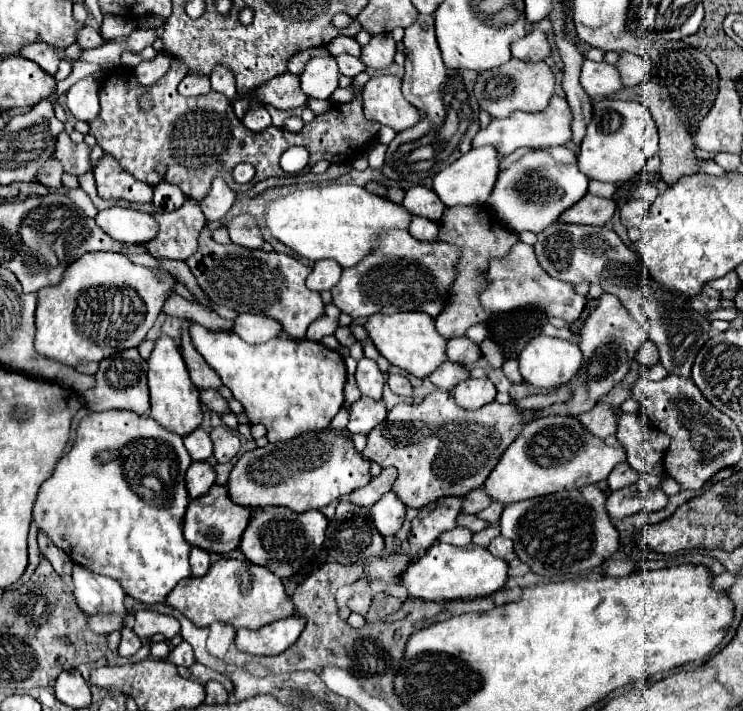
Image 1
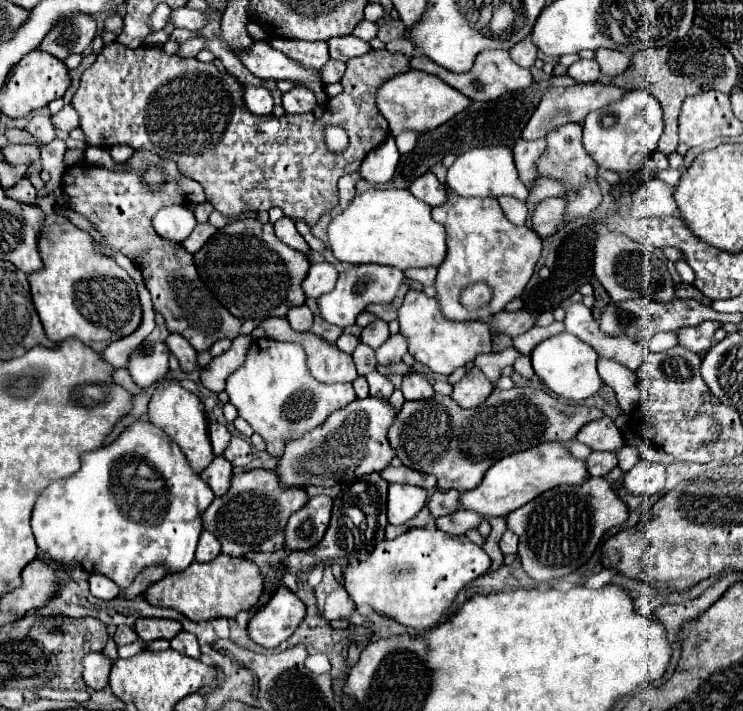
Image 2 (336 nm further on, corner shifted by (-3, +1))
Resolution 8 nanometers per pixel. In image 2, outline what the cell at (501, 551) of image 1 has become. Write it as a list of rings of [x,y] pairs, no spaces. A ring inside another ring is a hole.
[[[506,531],[500,539],[500,551],[504,555],[516,555],[518,551],[518,537],[512,533],[512,531]]]

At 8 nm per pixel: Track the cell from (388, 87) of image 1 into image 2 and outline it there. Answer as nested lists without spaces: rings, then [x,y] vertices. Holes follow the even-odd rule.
[[[408,71],[388,79],[376,95],[376,103],[380,113],[386,117],[390,125],[390,133],[396,137],[402,131],[432,131],[438,125],[450,121],[454,115],[464,111],[470,105],[470,99],[462,95],[458,89],[446,85],[436,75],[428,75],[424,71]]]

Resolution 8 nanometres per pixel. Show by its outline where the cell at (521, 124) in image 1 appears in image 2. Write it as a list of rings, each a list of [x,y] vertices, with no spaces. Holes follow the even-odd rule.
[[[594,81],[594,83],[578,83],[578,85],[572,85],[572,87],[552,87],[548,89],[548,93],[542,97],[536,113],[530,117],[528,125],[524,127],[524,133],[522,137],[524,139],[542,139],[548,135],[548,131],[560,127],[560,125],[566,125],[566,123],[582,123],[584,117],[594,111],[594,109],[600,109],[612,101],[618,101],[626,95],[628,91],[622,89],[622,87],[616,87],[612,83],[602,83],[602,81]]]

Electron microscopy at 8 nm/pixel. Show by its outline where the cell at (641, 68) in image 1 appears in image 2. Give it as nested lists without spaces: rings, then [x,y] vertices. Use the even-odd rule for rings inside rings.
[[[598,49],[596,51],[596,61],[602,69],[604,75],[608,77],[616,77],[620,73],[624,73],[630,65],[630,57],[620,53],[620,51],[612,51],[612,49]]]

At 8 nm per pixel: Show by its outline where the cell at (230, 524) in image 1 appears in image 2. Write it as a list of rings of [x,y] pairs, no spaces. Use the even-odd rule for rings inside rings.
[[[252,469],[232,477],[232,487],[226,495],[216,497],[204,511],[204,529],[214,533],[222,545],[222,553],[244,557],[254,551],[280,551],[284,547],[284,527],[288,517],[302,509],[308,501],[302,487],[282,487],[280,477],[268,469]]]

